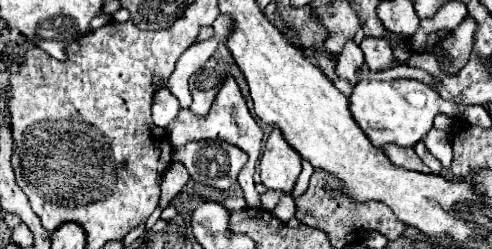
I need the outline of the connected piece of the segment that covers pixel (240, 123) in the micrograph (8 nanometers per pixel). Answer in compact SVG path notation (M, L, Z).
M226 76L224 84L222 84L222 90L218 92L214 104L212 104L212 110L206 118L196 118L196 116L190 116L190 110L180 110L180 116L176 118L176 124L172 122L168 126L168 136L170 136L170 142L174 146L184 146L188 142L196 142L196 140L224 140L228 144L234 144L238 148L242 148L246 154L248 154L248 162L244 166L244 170L238 174L238 184L242 186L244 190L244 198L248 202L248 206L260 206L260 196L254 188L254 168L256 168L256 160L260 156L260 148L262 148L262 128L258 126L258 122L252 118L248 106L246 106L246 100L236 84L236 80L232 76Z

